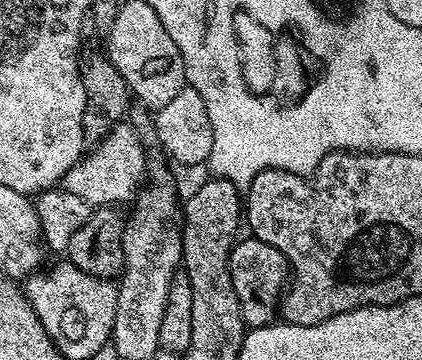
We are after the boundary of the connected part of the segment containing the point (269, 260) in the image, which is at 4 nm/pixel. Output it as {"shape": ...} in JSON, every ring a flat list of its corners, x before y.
{"shape":[[254,236,247,237,241,237,232,244,228,261,230,280,234,284,234,292,238,292,245,327,271,326,277,321,280,303,290,281,288,261,282,252,278,252,278,248]]}

